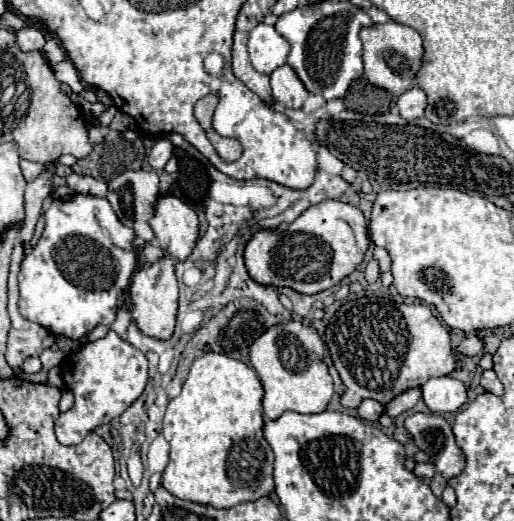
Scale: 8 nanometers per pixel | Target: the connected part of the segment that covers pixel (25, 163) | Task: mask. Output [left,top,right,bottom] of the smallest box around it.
[20,160,42,182]

